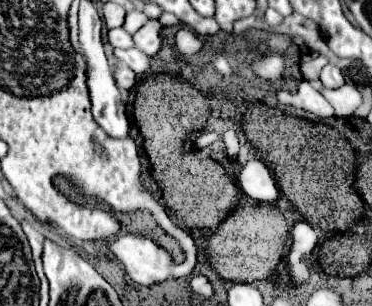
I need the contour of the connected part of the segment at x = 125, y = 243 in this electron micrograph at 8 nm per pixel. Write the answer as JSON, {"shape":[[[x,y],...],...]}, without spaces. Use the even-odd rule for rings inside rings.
{"shape":[[[143,235],[117,237],[115,241],[109,241],[109,249],[121,261],[127,275],[139,285],[161,283],[169,277],[187,277],[193,271],[189,265],[175,265],[161,245]]]}

